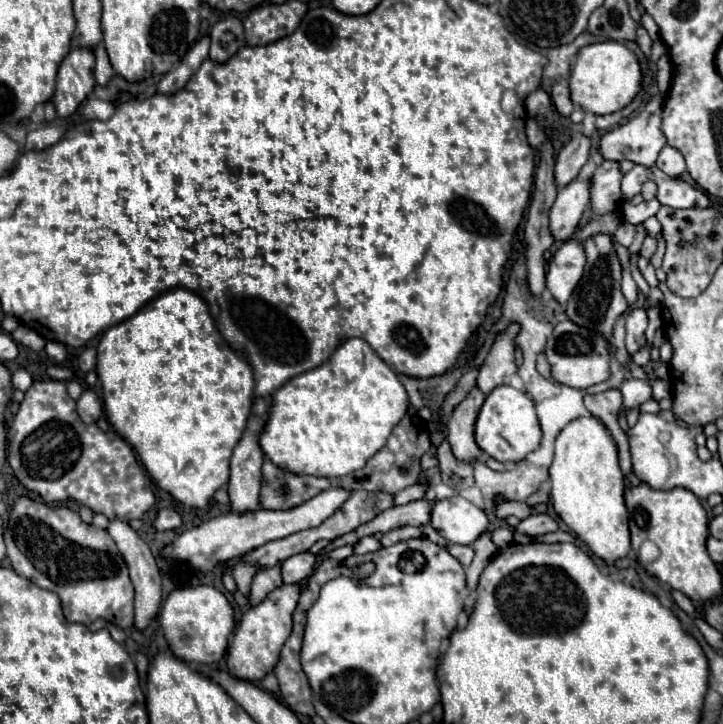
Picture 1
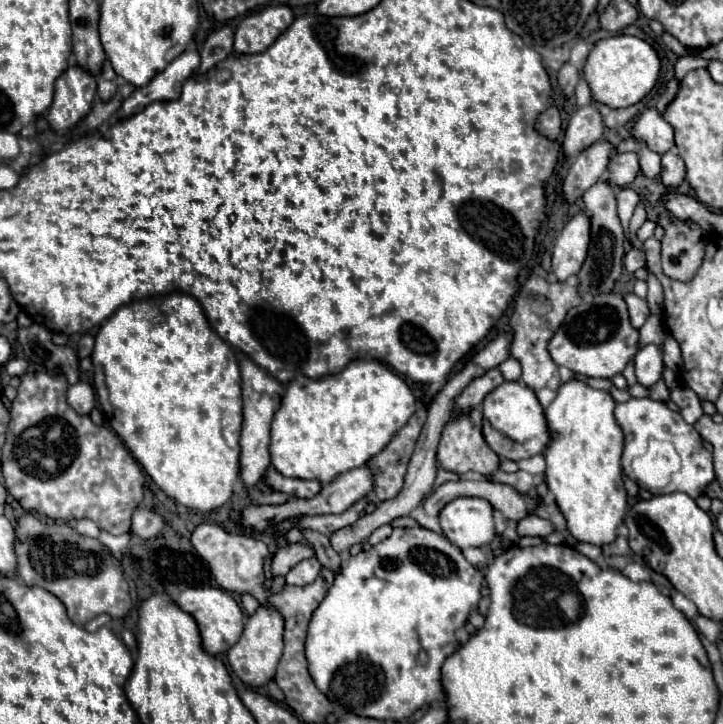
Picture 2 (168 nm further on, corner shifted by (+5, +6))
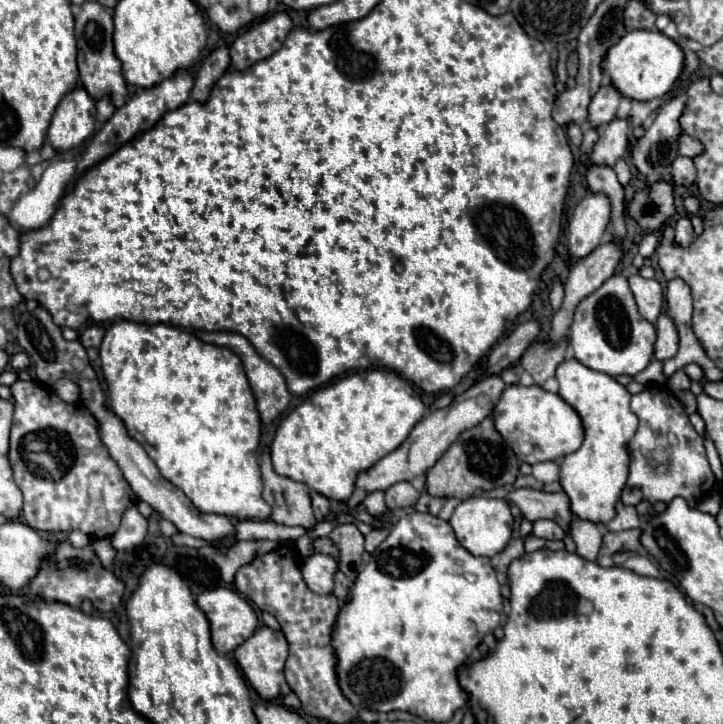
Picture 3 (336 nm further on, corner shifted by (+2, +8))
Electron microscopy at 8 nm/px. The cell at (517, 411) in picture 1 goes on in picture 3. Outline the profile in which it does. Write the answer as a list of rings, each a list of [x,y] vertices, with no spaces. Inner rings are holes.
[[[538,385],[506,387],[498,405],[494,407],[494,425],[498,433],[502,433],[502,439],[514,449],[516,457],[530,465],[558,461],[574,453],[584,441],[584,429],[576,409],[568,405],[558,393],[548,393]]]

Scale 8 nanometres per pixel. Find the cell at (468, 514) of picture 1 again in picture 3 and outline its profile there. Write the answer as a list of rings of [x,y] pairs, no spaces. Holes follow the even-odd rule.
[[[474,495],[474,497],[468,497],[458,503],[458,507],[452,513],[450,525],[452,525],[460,545],[466,547],[470,553],[494,557],[510,543],[514,517],[512,517],[508,501],[486,497],[486,495]]]

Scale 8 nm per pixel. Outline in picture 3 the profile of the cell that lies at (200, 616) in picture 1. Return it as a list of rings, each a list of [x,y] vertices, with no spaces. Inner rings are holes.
[[[218,587],[218,589],[210,589],[204,591],[202,595],[198,595],[196,599],[198,607],[206,613],[208,621],[210,621],[210,631],[212,631],[212,645],[218,653],[226,655],[232,653],[238,645],[242,645],[256,629],[258,629],[258,617],[256,611],[252,609],[252,605],[240,597],[240,593],[232,587]]]

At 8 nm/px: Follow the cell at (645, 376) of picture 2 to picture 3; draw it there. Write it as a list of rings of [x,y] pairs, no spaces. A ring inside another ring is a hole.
[[[662,313],[658,317],[656,331],[658,331],[658,339],[654,347],[654,357],[660,361],[674,357],[678,353],[678,329],[668,313]]]

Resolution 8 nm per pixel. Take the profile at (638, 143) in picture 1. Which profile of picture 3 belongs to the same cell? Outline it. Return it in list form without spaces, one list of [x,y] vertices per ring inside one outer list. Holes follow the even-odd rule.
[[[682,135],[680,137],[680,155],[698,157],[702,151],[704,151],[704,145],[698,139],[694,139],[690,135]]]

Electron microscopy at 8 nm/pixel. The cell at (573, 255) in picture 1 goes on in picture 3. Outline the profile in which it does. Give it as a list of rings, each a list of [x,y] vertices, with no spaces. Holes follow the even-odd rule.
[[[586,193],[568,221],[570,253],[578,259],[592,253],[610,225],[610,199],[604,193]]]

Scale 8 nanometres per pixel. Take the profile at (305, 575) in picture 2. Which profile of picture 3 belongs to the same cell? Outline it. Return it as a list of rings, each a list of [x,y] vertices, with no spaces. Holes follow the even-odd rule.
[[[314,553],[302,565],[302,575],[306,585],[318,593],[328,595],[334,591],[334,575],[336,575],[336,559],[326,553]]]

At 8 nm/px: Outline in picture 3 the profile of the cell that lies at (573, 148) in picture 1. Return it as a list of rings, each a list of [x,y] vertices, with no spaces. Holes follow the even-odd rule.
[[[612,83],[600,87],[600,91],[592,97],[592,103],[588,107],[590,125],[600,127],[606,121],[612,121],[616,117],[616,109],[618,109],[620,101],[622,101],[622,95]]]

